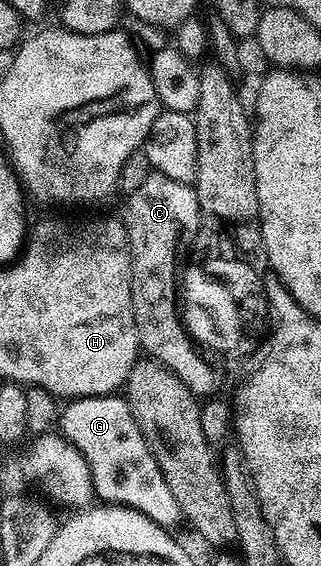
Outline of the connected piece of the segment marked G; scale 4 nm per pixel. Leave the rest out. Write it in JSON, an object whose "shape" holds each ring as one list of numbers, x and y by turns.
{"shape":[[114,393,68,400,59,411,59,434,85,459,89,466,92,494,96,498,98,495,101,498,98,500,102,504,130,507,166,529,173,529,177,522,179,524,182,522,183,516,179,509,179,501,175,501,171,488,167,485,167,477,163,477,163,473,159,469,159,461,155,461,155,457,151,453,151,449,131,413,128,399]]}

